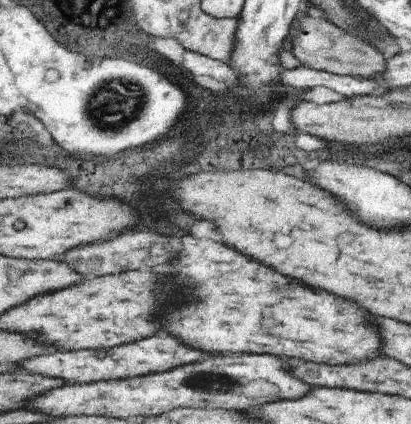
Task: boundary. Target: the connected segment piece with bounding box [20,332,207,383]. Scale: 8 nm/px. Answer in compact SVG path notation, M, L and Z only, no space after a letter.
M161 332L161 336L148 337L145 340L139 340L139 342L112 348L75 351L57 350L57 352L45 353L45 356L35 356L33 360L25 360L25 364L20 364L20 368L25 370L25 373L31 372L33 375L52 377L65 383L95 383L98 381L129 379L130 377L139 377L150 373L163 373L185 364L201 361L205 356L207 356L205 352L187 348L177 338L171 338L169 334L165 336Z

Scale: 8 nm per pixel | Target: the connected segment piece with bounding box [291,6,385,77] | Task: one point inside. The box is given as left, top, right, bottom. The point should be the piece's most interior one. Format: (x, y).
(320, 45)

